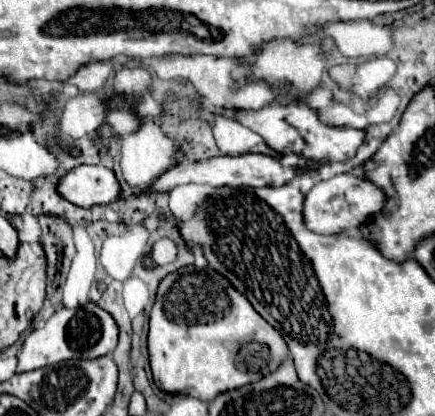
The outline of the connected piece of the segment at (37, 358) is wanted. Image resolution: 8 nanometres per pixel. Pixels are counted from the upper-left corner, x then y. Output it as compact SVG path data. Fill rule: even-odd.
M87 302L85 306L79 308L61 308L57 310L43 328L35 328L25 344L23 350L19 354L19 366L17 372L29 372L29 370L37 370L61 360L69 360L69 358L99 358L105 354L111 354L117 346L117 338L119 338L119 328L113 320L113 316L109 316L109 312L105 312L103 308L99 308L93 302Z

